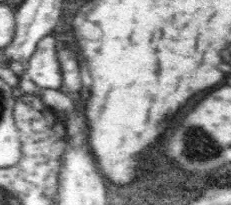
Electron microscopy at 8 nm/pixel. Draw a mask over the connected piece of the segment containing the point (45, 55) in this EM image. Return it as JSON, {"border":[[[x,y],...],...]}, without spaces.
{"border":[[[53,34],[37,42],[35,52],[28,60],[25,70],[35,85],[53,89],[62,88],[63,71],[57,54],[57,41]]]}

